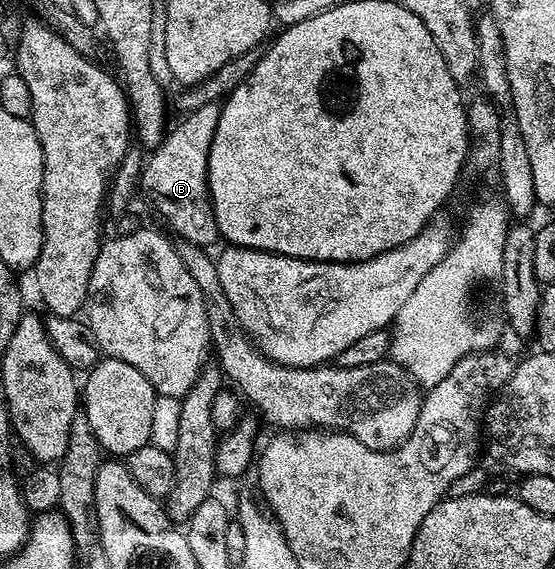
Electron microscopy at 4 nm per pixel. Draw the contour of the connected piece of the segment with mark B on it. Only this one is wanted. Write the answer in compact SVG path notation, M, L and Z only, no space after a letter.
M211 103L187 112L181 118L184 120L176 128L173 126L159 146L145 158L139 177L143 193L152 195L153 205L170 223L171 234L177 240L205 249L211 248L211 243L218 239L212 198L208 196L208 158L214 129L218 129L220 108L220 103Z

